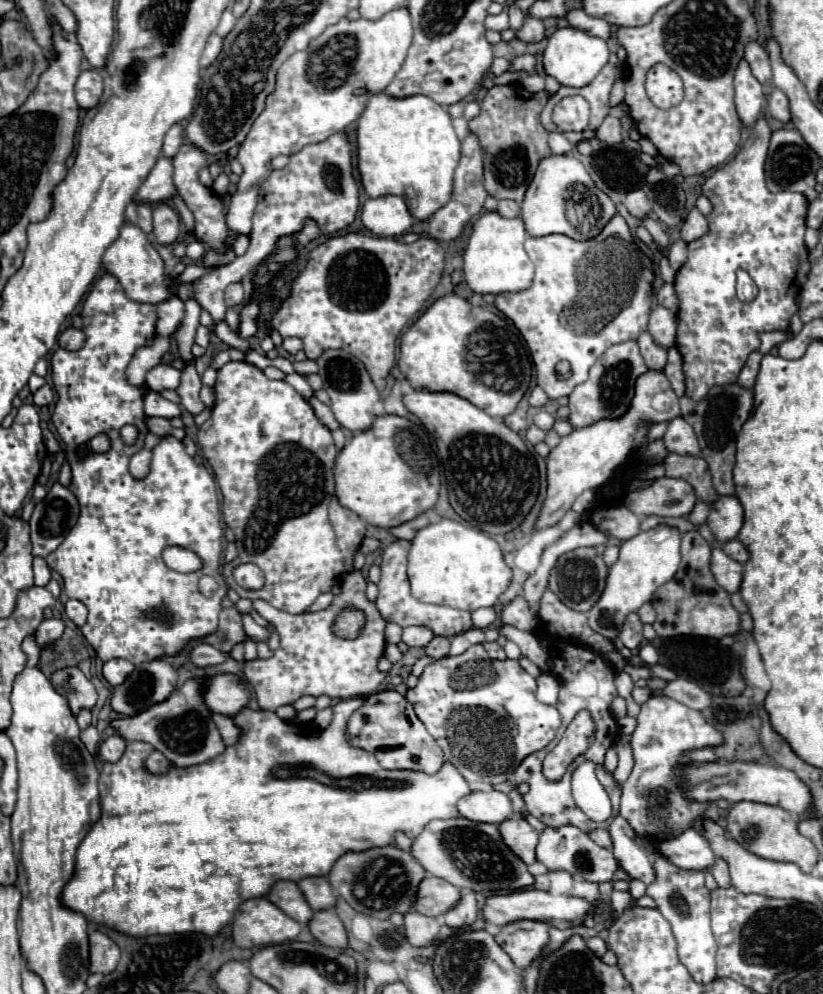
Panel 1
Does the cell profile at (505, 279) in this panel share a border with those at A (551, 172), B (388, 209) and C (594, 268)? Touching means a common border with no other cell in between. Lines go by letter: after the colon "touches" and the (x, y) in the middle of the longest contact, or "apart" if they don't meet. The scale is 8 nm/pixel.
A: touches (524, 225)
B: apart
C: touches (533, 271)

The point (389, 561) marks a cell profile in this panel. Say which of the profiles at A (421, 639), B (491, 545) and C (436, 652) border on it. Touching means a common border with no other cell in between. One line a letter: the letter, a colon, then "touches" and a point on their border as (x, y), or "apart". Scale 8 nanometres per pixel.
A: touches (422, 626)
B: touches (418, 598)
C: touches (443, 636)

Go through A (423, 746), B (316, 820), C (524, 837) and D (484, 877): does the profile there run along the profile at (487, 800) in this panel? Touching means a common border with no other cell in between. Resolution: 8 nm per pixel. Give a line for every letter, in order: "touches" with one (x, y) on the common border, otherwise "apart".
A: apart
B: touches (457, 804)
C: touches (506, 820)
D: touches (478, 822)

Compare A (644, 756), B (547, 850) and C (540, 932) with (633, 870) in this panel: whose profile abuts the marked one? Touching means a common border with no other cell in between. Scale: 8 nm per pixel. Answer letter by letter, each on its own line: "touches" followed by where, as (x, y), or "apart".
A: touches (631, 830)
B: touches (614, 859)
C: apart

